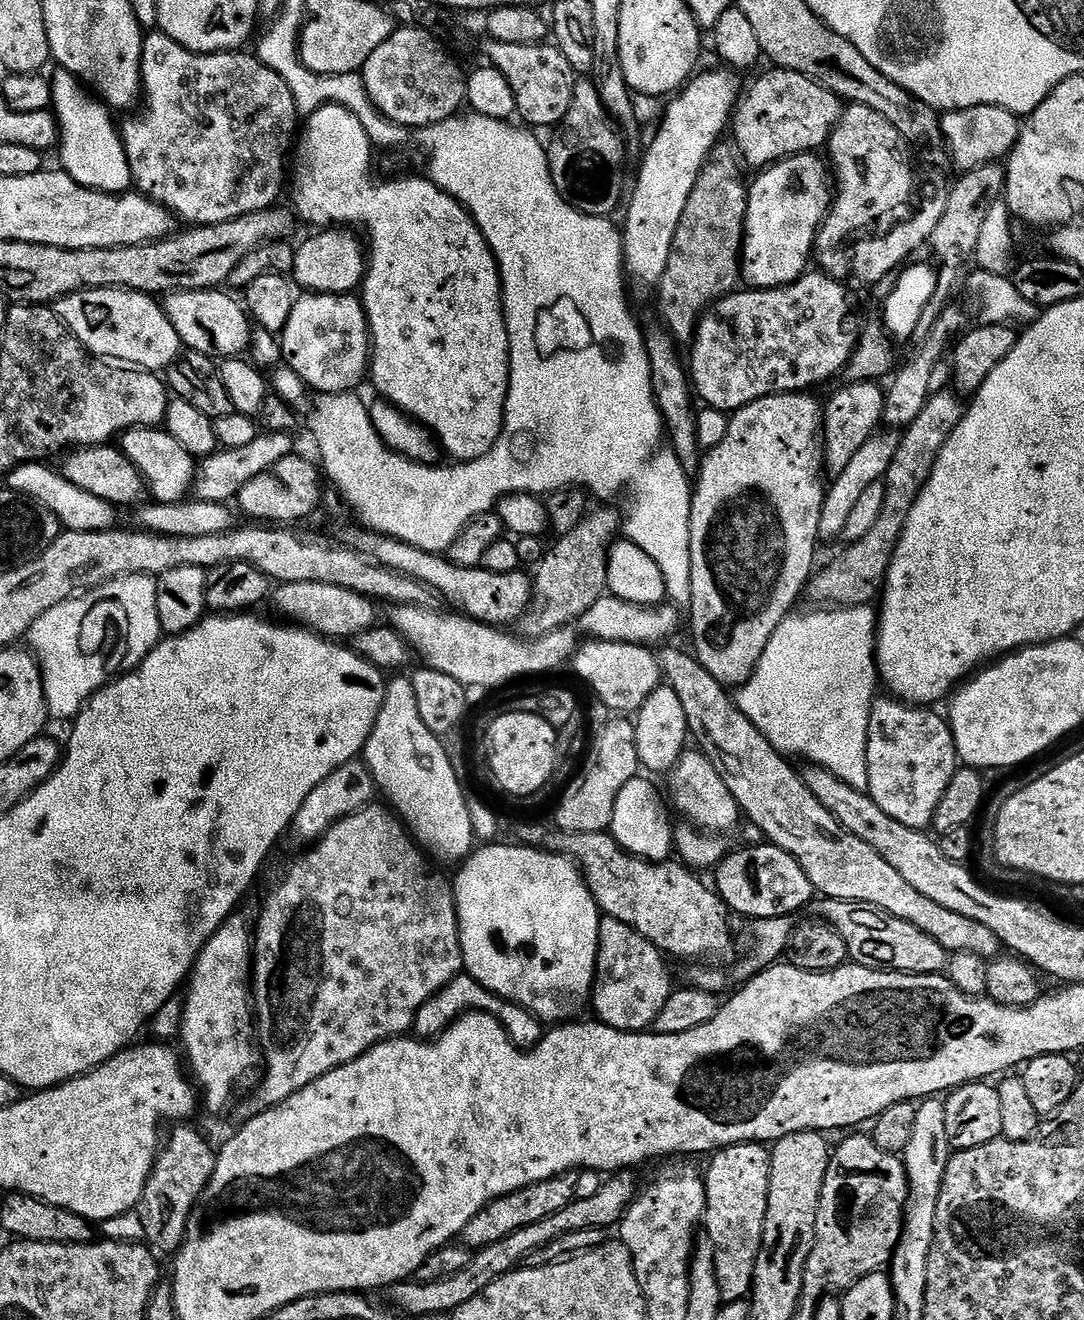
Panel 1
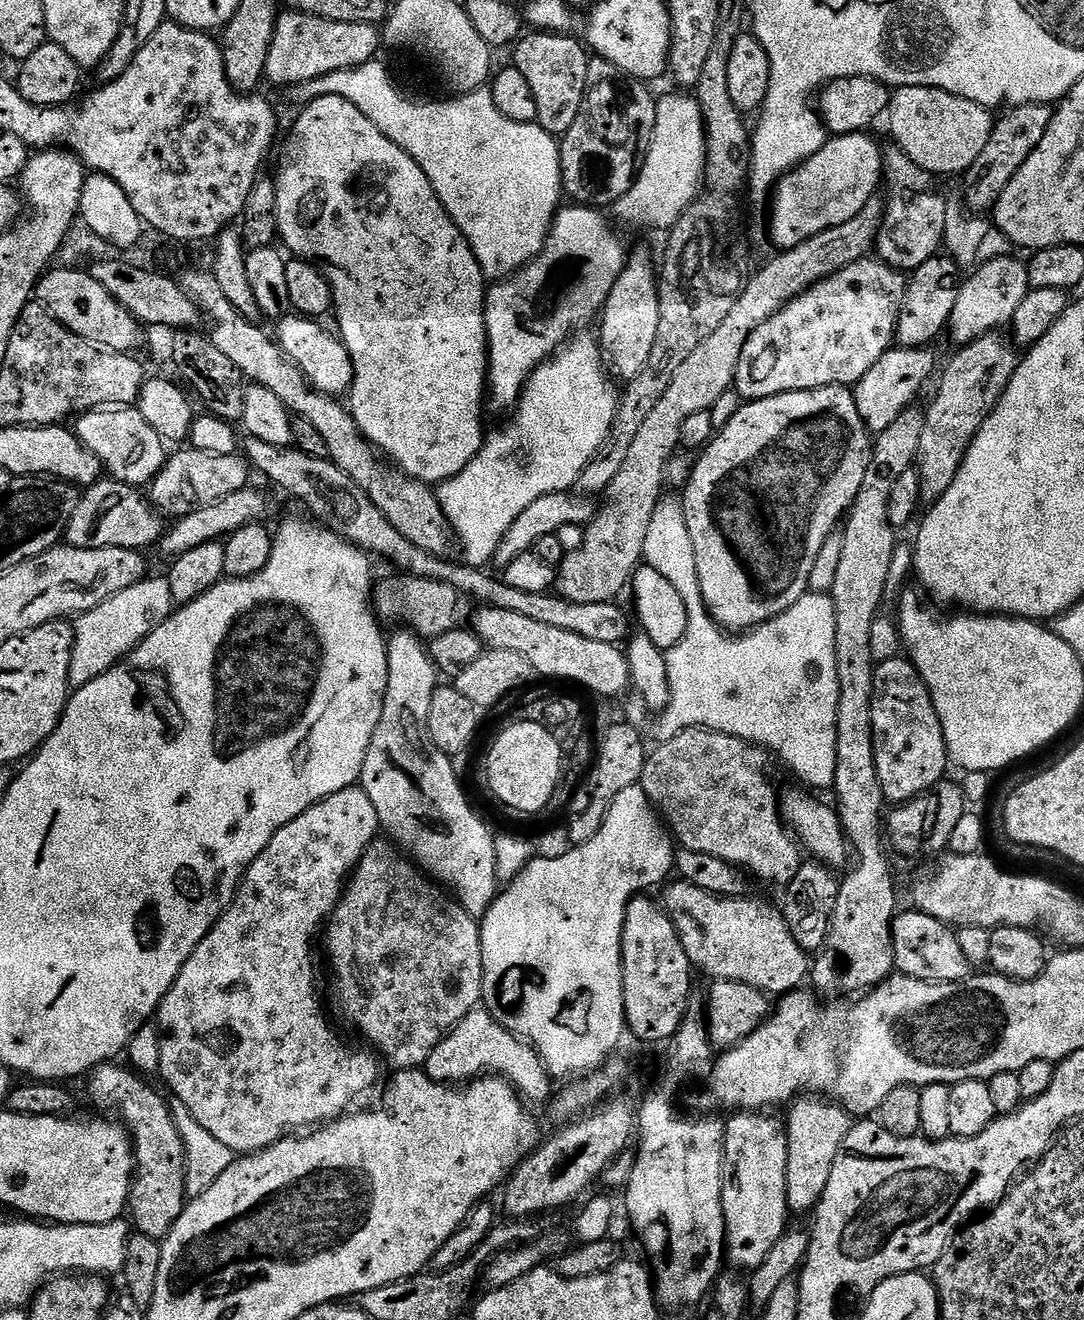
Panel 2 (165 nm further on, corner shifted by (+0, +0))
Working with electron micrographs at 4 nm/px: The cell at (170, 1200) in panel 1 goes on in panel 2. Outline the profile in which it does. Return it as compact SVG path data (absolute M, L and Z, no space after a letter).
M109 1062L92 1069L87 1077L88 1096L96 1107L104 1111L101 1113L115 1114L124 1127L130 1130L134 1149L134 1175L132 1191L128 1194L127 1211L137 1233L148 1235L160 1242L184 1213L186 1203L184 1139L172 1117L169 1101L167 1099L164 1101L144 1081L147 1079L143 1075L137 1074L131 1067L125 1067L123 1068L120 1062Z

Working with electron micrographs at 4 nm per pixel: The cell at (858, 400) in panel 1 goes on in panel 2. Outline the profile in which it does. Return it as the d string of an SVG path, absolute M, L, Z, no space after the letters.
M893 346L888 349L861 380L854 385L854 395L858 414L862 414L862 422L867 426L869 433L879 434L886 430L886 426L894 423L894 418L902 414L907 408L915 405L916 395L924 388L924 383L937 371L936 356L931 347L901 348Z

